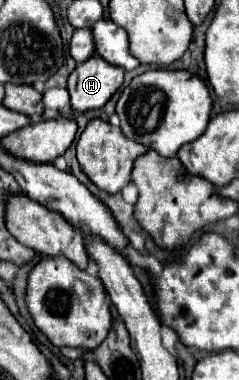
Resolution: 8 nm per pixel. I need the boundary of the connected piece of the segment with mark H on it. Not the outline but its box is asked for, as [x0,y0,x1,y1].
[67,54,125,112]

